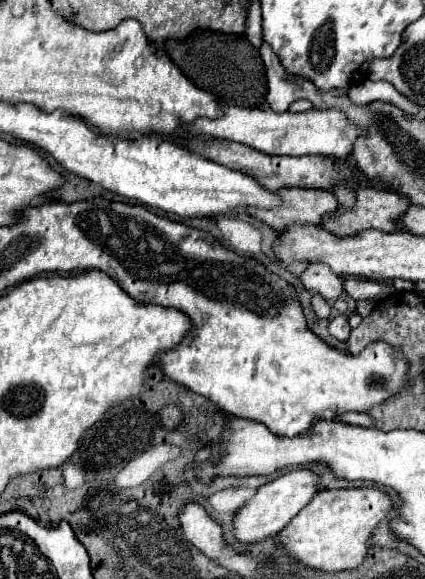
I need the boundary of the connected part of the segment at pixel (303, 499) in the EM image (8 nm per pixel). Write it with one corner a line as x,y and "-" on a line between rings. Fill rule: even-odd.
300,468
292,470
264,486
258,488
258,492
240,508
240,512
234,518
234,534
240,542
258,542
268,536
276,536
304,506
308,506
310,498
320,492
320,474

